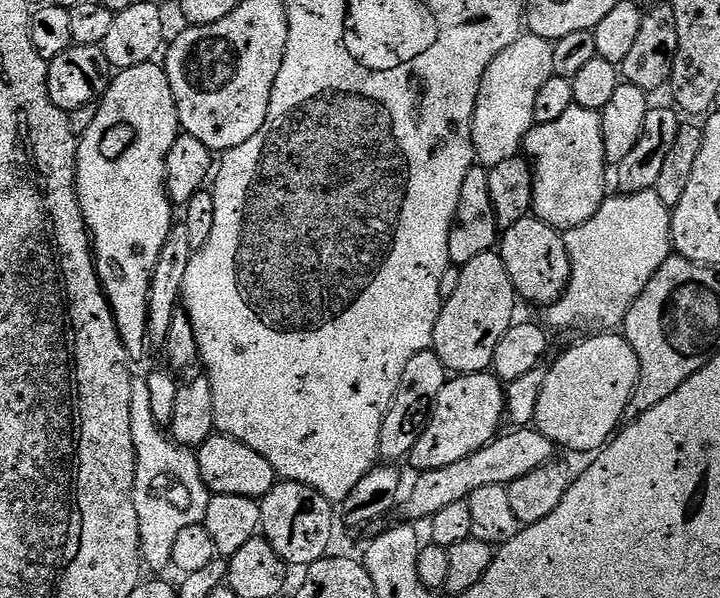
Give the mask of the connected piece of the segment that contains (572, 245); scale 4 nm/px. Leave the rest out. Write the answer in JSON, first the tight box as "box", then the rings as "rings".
{"box":[547,190,673,330],"rings":[[[653,190],[650,192],[629,192],[627,194],[609,195],[604,205],[582,226],[563,233],[564,245],[570,258],[572,273],[562,295],[553,304],[547,305],[549,329],[552,328],[592,328],[588,330],[616,330],[621,327],[634,302],[650,286],[650,278],[658,274],[662,262],[673,255],[672,214],[670,209],[658,198]]]}

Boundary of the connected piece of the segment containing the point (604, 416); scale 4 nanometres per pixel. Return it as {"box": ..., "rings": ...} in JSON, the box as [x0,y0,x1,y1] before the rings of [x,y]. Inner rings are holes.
{"box":[534,334,640,454],"rings":[[[592,334],[589,340],[573,346],[564,352],[544,374],[542,394],[538,394],[538,410],[534,427],[542,433],[557,449],[568,452],[588,452],[595,454],[616,435],[625,419],[624,411],[634,394],[634,386],[638,382],[640,367],[638,354],[628,345],[620,334]]]}

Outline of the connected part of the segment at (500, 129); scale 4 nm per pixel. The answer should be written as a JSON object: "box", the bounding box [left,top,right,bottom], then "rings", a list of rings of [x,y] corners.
{"box":[472,34,554,168],"rings":[[[522,34],[486,66],[472,115],[472,145],[483,167],[493,168],[498,162],[521,155],[526,134],[536,123],[534,106],[538,94],[554,74],[552,45],[553,41],[546,38]]]}

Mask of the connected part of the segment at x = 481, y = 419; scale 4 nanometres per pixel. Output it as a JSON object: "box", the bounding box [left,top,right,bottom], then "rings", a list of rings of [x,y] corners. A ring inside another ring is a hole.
{"box":[406,371,505,473],"rings":[[[491,371],[453,375],[442,386],[426,430],[422,430],[422,438],[414,442],[414,450],[406,457],[407,463],[412,463],[417,473],[429,472],[462,462],[462,458],[470,458],[470,454],[482,450],[482,446],[496,439],[501,431],[500,423],[505,423],[505,393],[505,385]]]}

